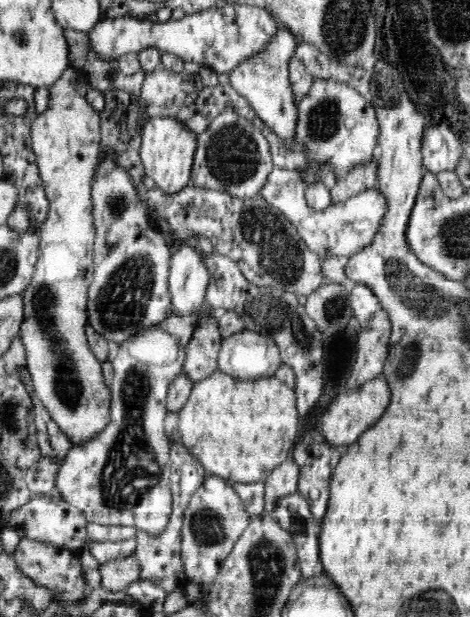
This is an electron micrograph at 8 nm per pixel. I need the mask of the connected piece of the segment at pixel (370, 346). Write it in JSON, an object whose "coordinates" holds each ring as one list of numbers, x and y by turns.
{"coordinates":[[378,309,358,333,355,366,343,387,347,392,353,392,354,389,362,388,368,381,383,376,390,336,391,323,387,319,387,313]]}

